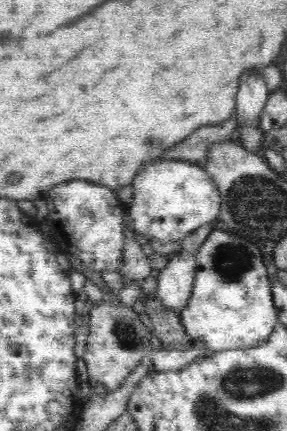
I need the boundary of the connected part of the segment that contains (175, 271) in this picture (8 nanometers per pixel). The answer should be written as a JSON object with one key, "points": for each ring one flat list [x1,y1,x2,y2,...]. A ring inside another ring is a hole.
{"points":[[183,249,178,254,172,254,169,257,169,261,157,277,157,298,161,300,167,310,179,313,184,310,184,306,188,306,188,300,192,296,196,269,195,257]]}

